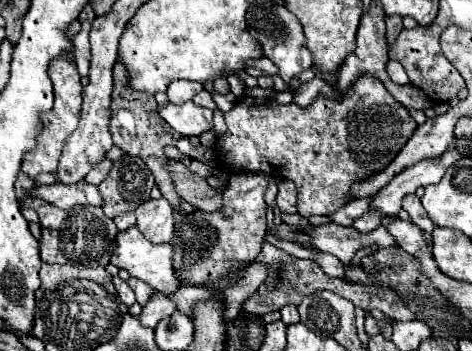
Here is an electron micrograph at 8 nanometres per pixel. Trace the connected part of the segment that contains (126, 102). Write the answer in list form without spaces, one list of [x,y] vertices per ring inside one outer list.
[[[115,63],[115,67],[113,67],[111,125],[109,125],[109,129],[111,129],[113,141],[115,141],[117,147],[121,147],[125,153],[139,155],[147,163],[147,167],[155,175],[155,183],[161,189],[161,195],[177,211],[177,205],[179,205],[181,199],[179,199],[179,195],[175,195],[175,189],[171,187],[171,177],[167,175],[167,171],[163,167],[163,161],[165,161],[163,147],[165,145],[175,145],[181,135],[177,131],[171,131],[171,127],[161,119],[161,115],[157,113],[155,97],[143,95],[143,93],[137,93],[137,91],[131,91],[131,87],[127,87],[127,73],[125,73],[125,67],[121,63]]]

